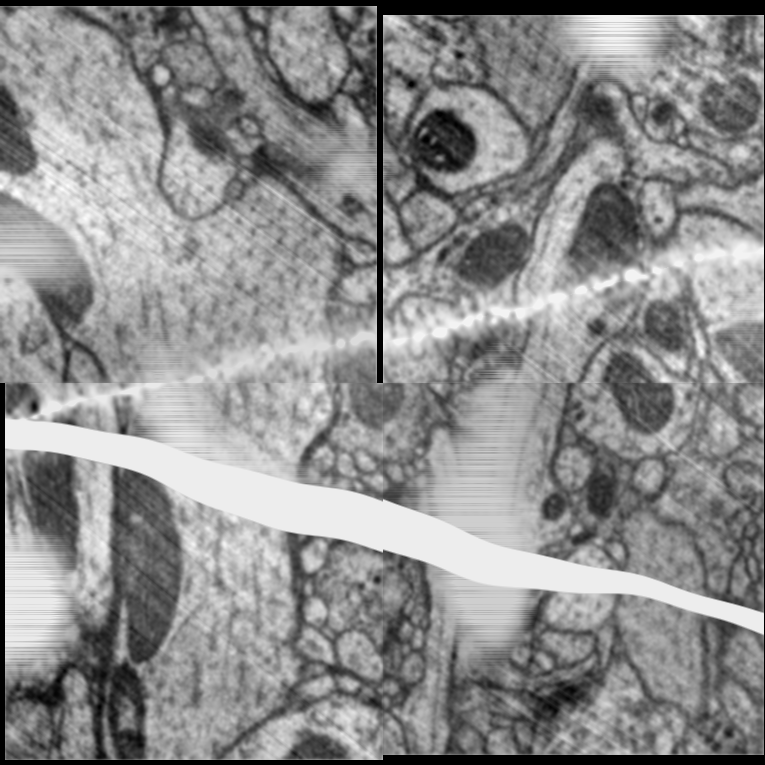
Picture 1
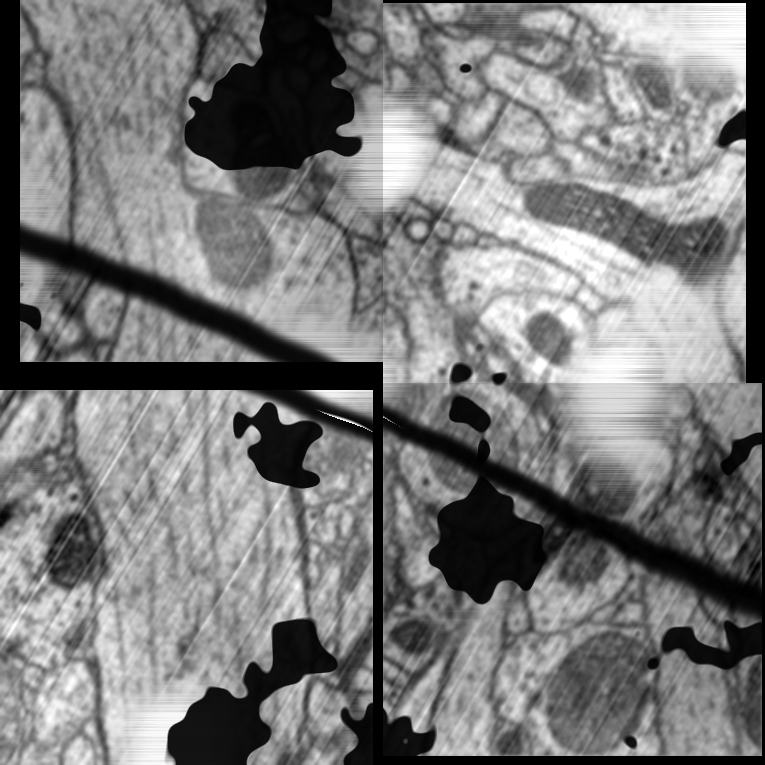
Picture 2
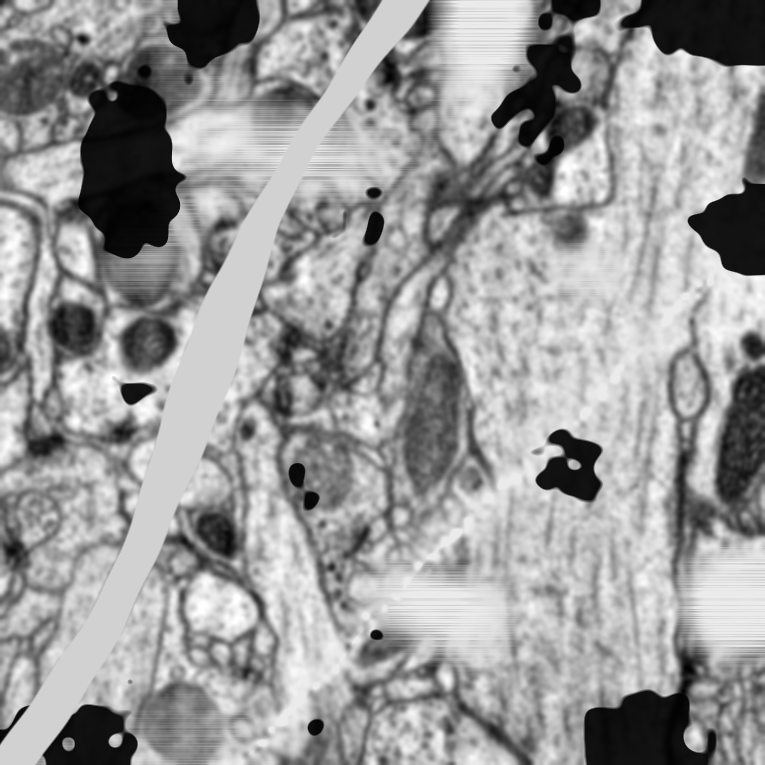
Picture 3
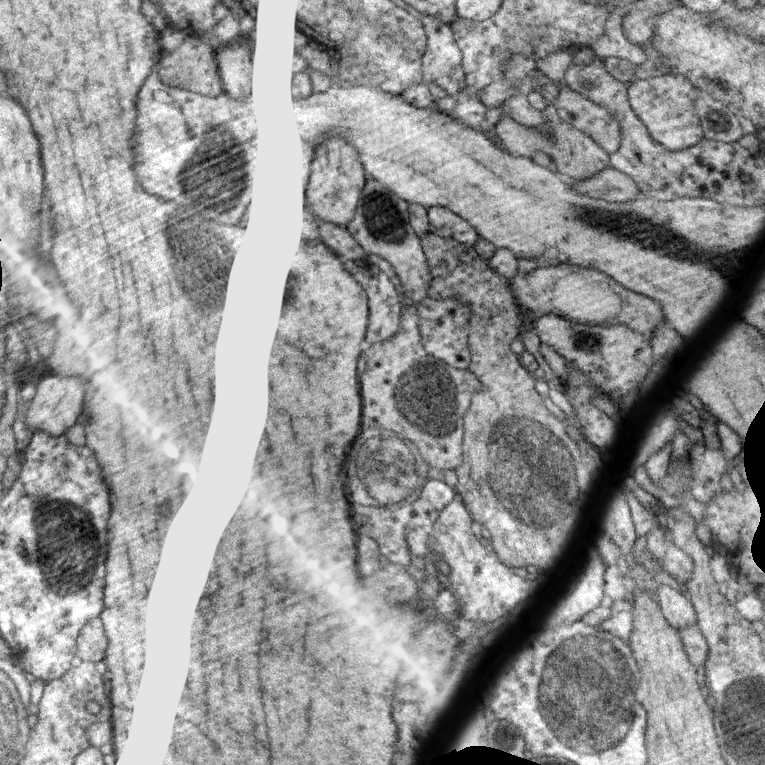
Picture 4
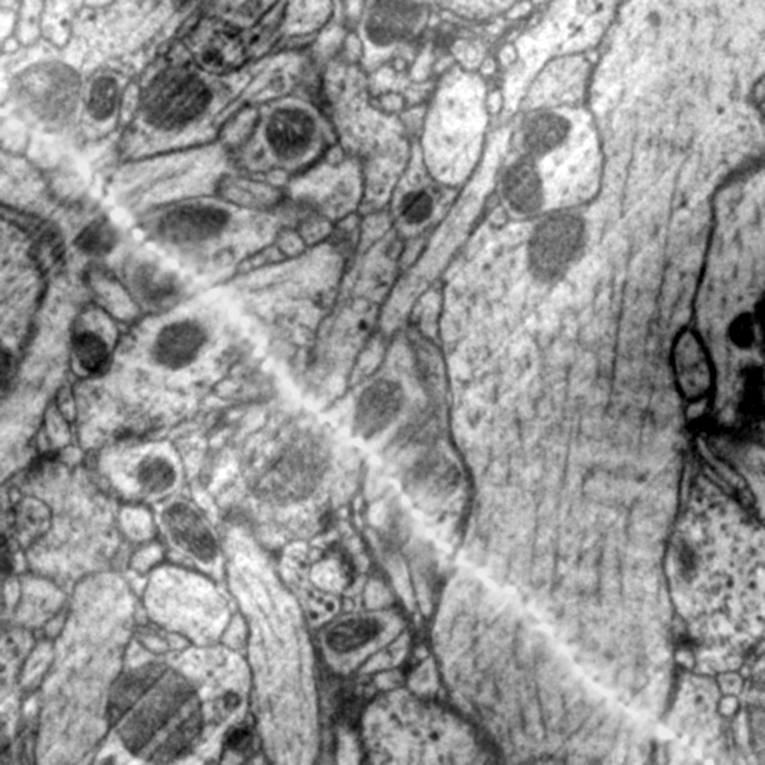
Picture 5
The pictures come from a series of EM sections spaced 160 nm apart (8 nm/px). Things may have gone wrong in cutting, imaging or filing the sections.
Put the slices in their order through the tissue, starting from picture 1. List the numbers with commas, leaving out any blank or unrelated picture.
1, 3, 5, 2, 4

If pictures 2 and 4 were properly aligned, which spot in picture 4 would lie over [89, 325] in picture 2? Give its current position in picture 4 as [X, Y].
[56, 376]

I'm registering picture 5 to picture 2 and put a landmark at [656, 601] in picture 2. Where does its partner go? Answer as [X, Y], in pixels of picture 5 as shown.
[109, 632]

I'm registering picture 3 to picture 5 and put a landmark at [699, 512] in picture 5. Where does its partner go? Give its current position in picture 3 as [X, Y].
[698, 520]

